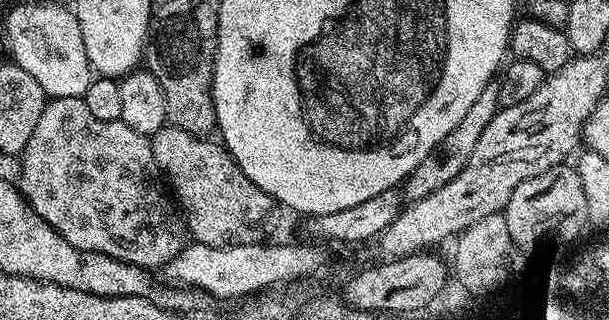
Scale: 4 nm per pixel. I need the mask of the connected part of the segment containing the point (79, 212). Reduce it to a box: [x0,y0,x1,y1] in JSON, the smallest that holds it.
[17,97,189,271]

